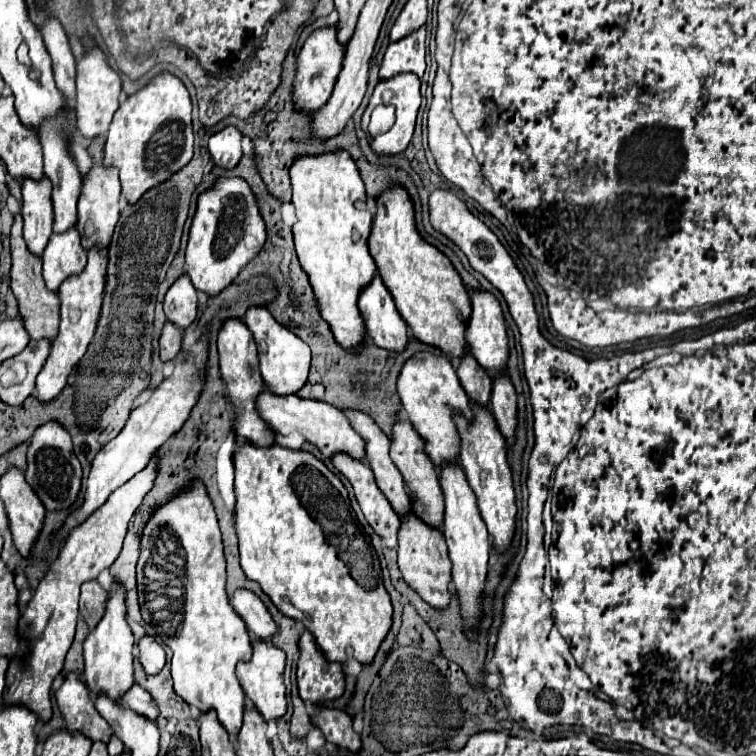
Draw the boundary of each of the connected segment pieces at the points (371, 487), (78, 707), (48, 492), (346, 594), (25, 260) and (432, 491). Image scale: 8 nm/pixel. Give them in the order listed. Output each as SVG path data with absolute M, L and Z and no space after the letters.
M338 452L338 456L332 456L332 464L350 480L356 500L374 532L386 542L388 548L396 548L396 530L400 526L400 520L398 514L390 508L386 496L382 496L372 468L364 460L350 460L350 456L342 456L342 452Z
M76 672L68 674L64 684L56 690L56 702L68 730L78 730L90 740L108 742L108 738L112 736L112 728L94 708L88 688Z
M46 422L36 428L32 440L28 444L28 468L26 468L26 482L34 488L38 498L48 510L56 508L70 508L80 492L82 482L82 468L78 458L72 452L72 440L66 428L58 422Z
M246 440L238 442L234 468L234 528L238 534L240 564L244 574L250 580L256 580L276 604L276 608L288 618L312 618L312 622L304 622L304 626L314 634L316 644L328 660L344 662L348 658L348 652L352 652L358 662L370 664L380 642L392 626L392 604L382 584L378 556L372 550L364 530L356 526L356 514L350 506L348 490L342 480L310 452L282 448L280 444L258 448Z
M22 214L14 216L14 224L12 224L12 232L10 232L10 244L12 244L12 292L18 300L18 310L24 318L24 326L30 332L32 340L40 340L40 338L50 338L54 340L56 332L58 332L58 292L50 292L44 284L42 278L42 258L32 256L32 252L26 248L26 242L22 238Z
M396 420L394 422L392 436L390 436L390 458L404 476L406 490L414 498L416 514L422 516L422 520L426 524L440 528L442 514L444 514L444 498L442 498L442 490L436 482L438 474L434 472L436 470L434 464L430 464L430 456L426 456L426 450L422 448L422 438L418 436L418 432L414 432L414 428L410 428L408 420Z

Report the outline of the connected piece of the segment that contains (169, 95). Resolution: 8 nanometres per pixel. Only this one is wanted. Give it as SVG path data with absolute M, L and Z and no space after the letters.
M170 72L156 74L146 86L142 86L138 92L128 96L116 110L110 130L106 134L108 140L106 140L104 152L106 152L106 164L114 164L120 170L122 192L126 194L130 204L134 204L148 188L158 186L160 182L168 180L176 170L180 170L182 166L186 166L190 162L192 148L194 148L194 132L192 132L190 112L192 112L190 94L188 94L184 82Z

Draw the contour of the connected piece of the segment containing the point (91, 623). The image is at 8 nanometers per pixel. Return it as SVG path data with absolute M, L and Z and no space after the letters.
M90 580L82 586L80 594L80 614L84 616L86 624L90 630L96 628L104 614L104 604L106 604L108 592L98 584L98 580Z

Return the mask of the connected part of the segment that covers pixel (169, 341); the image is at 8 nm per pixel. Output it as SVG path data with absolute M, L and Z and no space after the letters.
M166 322L160 334L160 358L162 360L170 360L180 352L180 344L182 344L182 330L174 328L174 324Z

